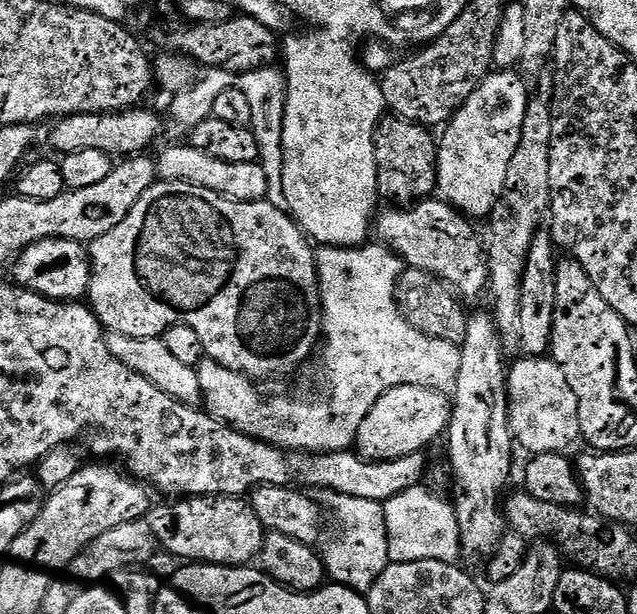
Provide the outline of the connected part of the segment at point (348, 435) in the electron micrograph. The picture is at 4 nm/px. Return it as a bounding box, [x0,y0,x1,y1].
[201,241,461,453]

